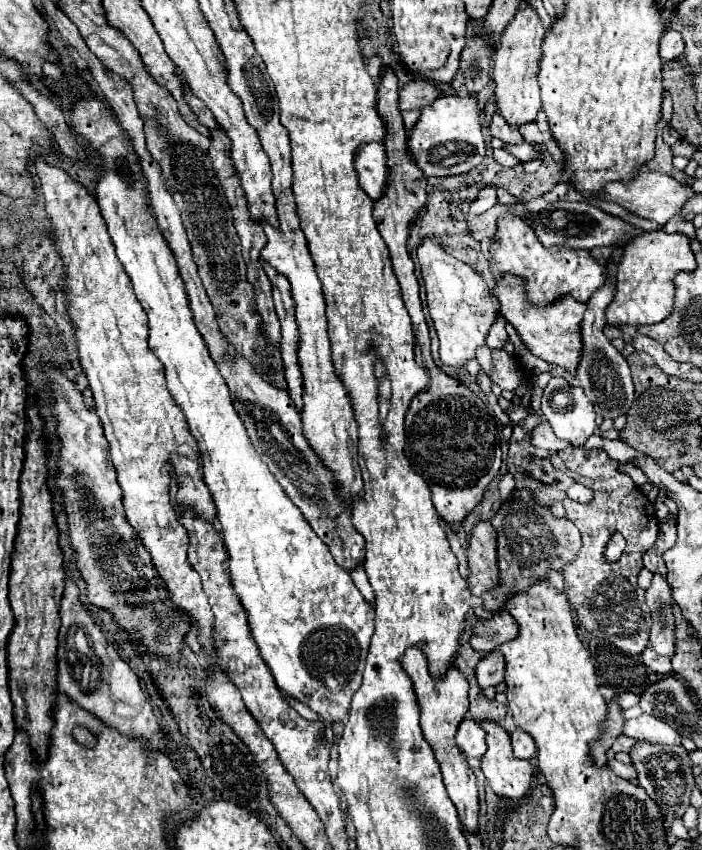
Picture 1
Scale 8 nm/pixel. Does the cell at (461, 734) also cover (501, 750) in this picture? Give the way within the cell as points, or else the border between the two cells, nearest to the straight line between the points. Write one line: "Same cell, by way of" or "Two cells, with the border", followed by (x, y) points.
Two cells, with the border (480, 721), (482, 729), (486, 732), (485, 740), (487, 745), (487, 751), (483, 754), (481, 760)

